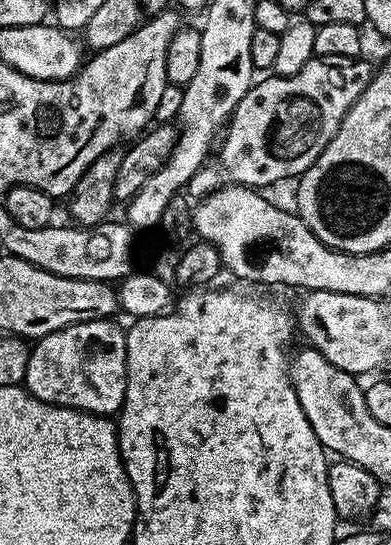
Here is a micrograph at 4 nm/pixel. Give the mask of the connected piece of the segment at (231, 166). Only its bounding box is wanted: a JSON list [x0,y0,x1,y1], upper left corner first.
[186,55,374,202]

